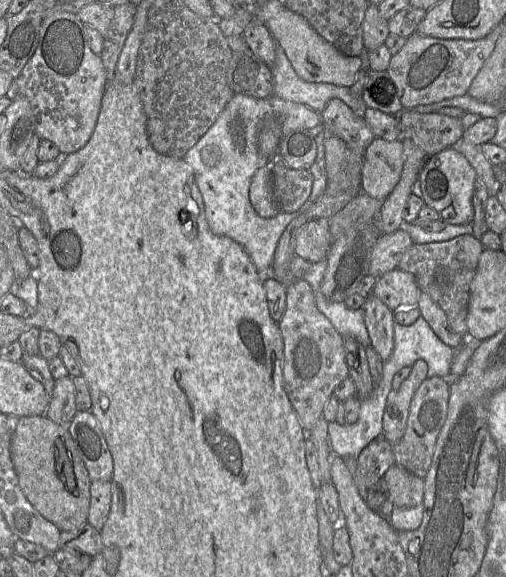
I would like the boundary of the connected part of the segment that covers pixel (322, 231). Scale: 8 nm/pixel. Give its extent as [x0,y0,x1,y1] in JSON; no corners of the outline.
[294,219,331,263]

